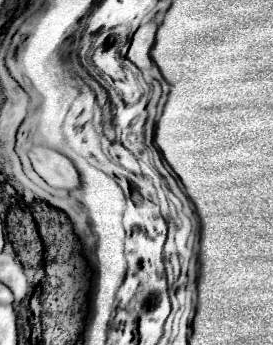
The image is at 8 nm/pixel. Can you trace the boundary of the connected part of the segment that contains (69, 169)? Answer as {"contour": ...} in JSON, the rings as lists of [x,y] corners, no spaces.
{"contour":[[[36,146],[30,150],[30,160],[34,170],[52,186],[52,188],[64,188],[64,190],[76,190],[80,186],[78,172],[74,164],[60,152]]]}

